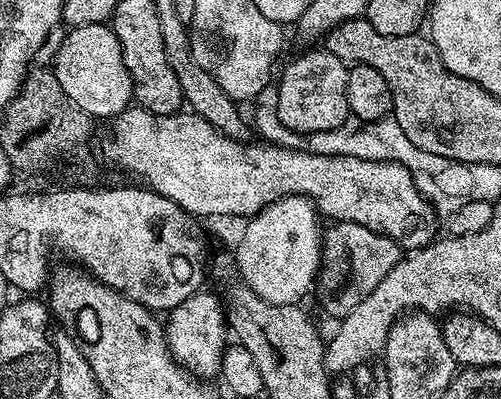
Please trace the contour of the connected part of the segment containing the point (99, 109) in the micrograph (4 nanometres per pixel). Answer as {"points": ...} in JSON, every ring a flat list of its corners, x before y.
{"points":[[108,24,75,25,66,32,58,55,51,64,54,75,59,79,59,87,90,118,112,119,130,108,133,101,131,75,123,63,123,51,119,39]]}

